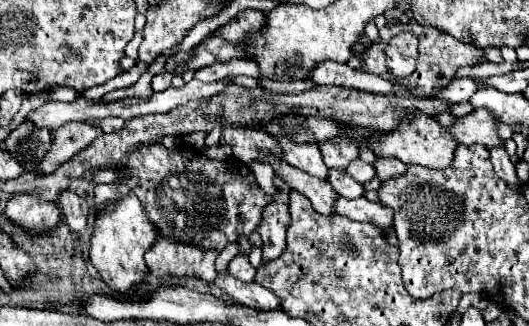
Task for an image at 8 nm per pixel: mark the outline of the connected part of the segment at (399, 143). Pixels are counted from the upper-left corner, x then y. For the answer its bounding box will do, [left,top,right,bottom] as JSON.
[365,111,457,169]

